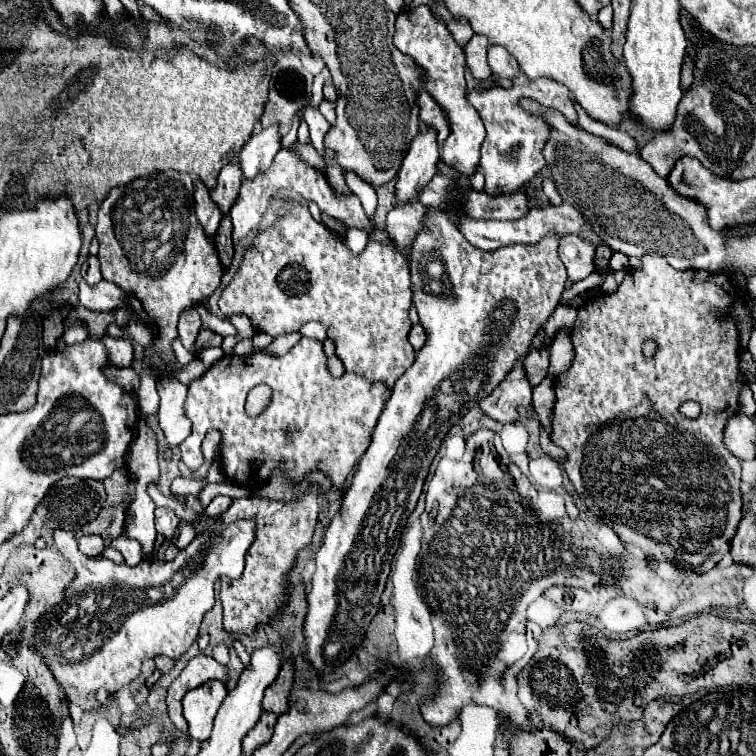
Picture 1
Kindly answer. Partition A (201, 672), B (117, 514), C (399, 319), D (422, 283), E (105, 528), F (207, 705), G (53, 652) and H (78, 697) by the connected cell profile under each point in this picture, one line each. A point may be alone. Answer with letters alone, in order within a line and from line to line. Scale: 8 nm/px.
A
B E
C
D
F
G H

